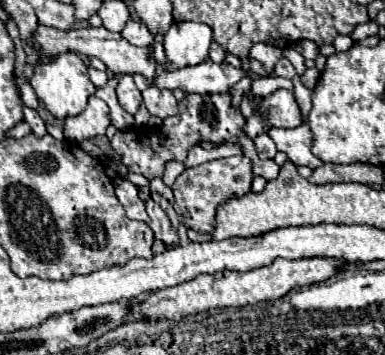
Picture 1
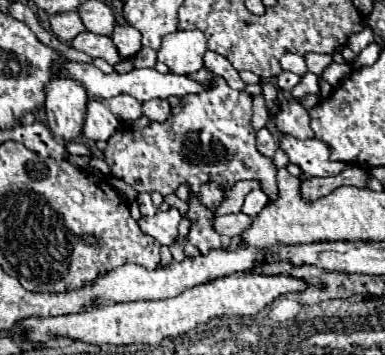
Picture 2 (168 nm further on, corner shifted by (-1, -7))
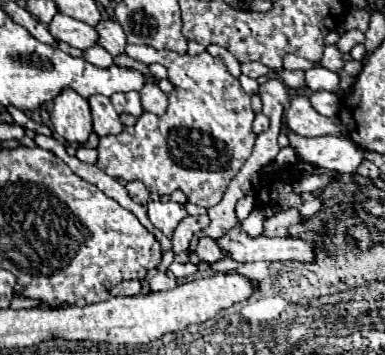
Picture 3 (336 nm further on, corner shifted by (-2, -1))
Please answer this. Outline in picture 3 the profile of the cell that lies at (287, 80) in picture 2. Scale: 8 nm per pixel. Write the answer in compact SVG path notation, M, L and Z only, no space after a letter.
M284 70L284 72L282 72L282 82L284 82L288 88L294 88L294 90L306 86L304 72L302 72L302 70Z

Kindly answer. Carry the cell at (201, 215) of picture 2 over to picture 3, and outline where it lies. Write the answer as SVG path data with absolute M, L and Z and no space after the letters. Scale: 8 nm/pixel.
M202 236L202 238L200 238L198 248L196 248L196 254L198 254L198 258L200 258L202 262L208 262L208 264L218 262L218 260L224 258L224 252L222 252L222 250L218 248L218 244L216 244L212 238L208 238L208 236Z

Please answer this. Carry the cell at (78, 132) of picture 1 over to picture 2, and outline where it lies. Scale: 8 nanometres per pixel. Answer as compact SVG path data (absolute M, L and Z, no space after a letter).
M99 100L87 102L87 116L83 124L83 136L89 140L109 140L117 130L119 120L113 116L107 104Z

